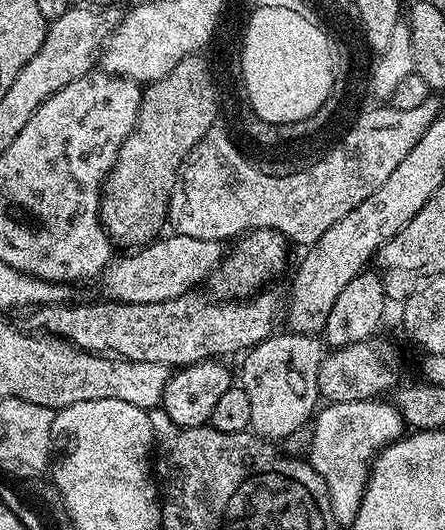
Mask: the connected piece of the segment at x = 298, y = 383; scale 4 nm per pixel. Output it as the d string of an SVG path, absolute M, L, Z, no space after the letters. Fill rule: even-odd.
M293 333L278 334L270 334L264 341L249 348L240 359L240 386L244 393L248 393L252 408L250 430L260 438L271 441L281 441L288 437L288 433L307 426L313 420L320 403L318 378L324 358L321 338Z

